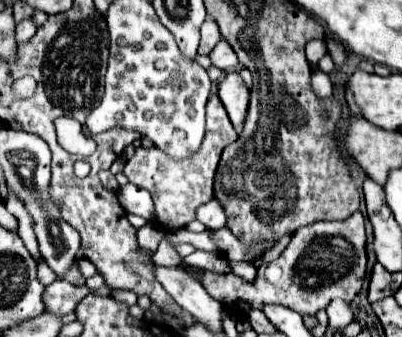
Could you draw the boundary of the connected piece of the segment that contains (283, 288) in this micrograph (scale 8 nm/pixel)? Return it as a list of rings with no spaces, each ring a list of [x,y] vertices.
[[[355,211],[343,221],[317,221],[297,229],[279,259],[259,265],[253,283],[247,283],[233,273],[227,275],[213,271],[201,271],[199,283],[213,299],[223,305],[229,303],[229,313],[235,317],[247,317],[251,309],[263,311],[265,305],[283,305],[303,317],[315,317],[321,309],[327,309],[333,299],[351,303],[363,285],[365,269],[365,219]]]

